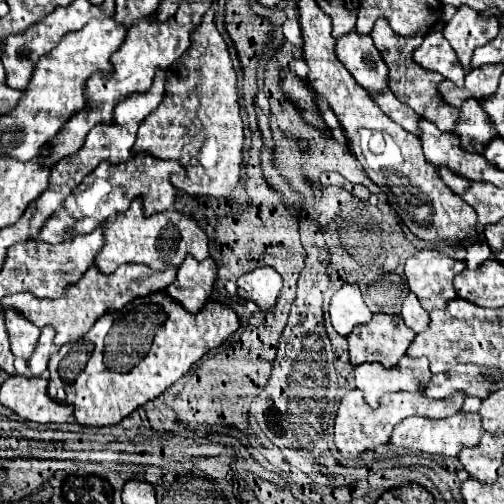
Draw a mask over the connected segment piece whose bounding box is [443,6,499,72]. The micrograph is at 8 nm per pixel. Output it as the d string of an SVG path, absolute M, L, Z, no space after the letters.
M467 6L459 8L443 28L443 36L447 38L451 48L457 52L465 72L469 72L467 68L469 68L473 50L493 40L497 32L499 32L497 18L481 18L479 12Z

